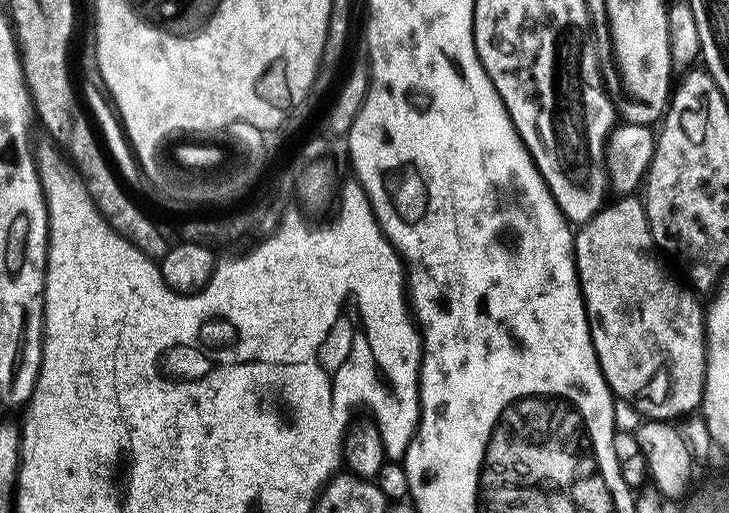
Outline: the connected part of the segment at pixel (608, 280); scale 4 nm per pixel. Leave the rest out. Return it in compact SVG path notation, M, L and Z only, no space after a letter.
M624 194L611 202L605 203L599 212L595 212L589 220L579 225L574 236L574 251L576 254L576 277L580 280L580 293L584 296L584 308L588 312L588 333L592 336L592 345L600 363L600 369L608 387L619 399L626 400L636 408L641 417L651 420L672 422L675 416L684 416L701 407L704 399L704 377L708 370L708 350L706 347L706 312L696 299L697 293L691 287L679 284L670 273L664 269L659 260L656 243L652 240L652 231L648 225L648 215L644 209L643 199L636 194Z

